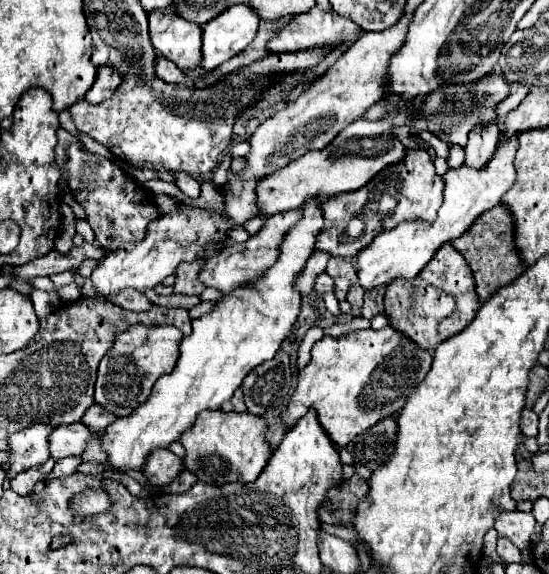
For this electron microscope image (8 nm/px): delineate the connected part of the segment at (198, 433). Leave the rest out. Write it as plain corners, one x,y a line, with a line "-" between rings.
205,410
205,414
197,416
197,422
181,434
179,442
185,448
183,466
193,472
201,482
207,484
223,484
223,482
253,482
267,460
271,458
271,450
263,438
265,418
249,414
249,412
223,412
223,410

